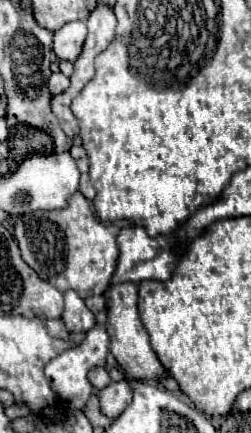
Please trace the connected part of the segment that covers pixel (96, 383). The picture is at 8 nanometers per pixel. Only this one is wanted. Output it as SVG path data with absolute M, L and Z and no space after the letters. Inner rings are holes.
M97 366L97 368L89 370L89 382L93 384L95 390L101 390L111 382L111 378L109 378L109 374L107 374L107 370L103 366Z

